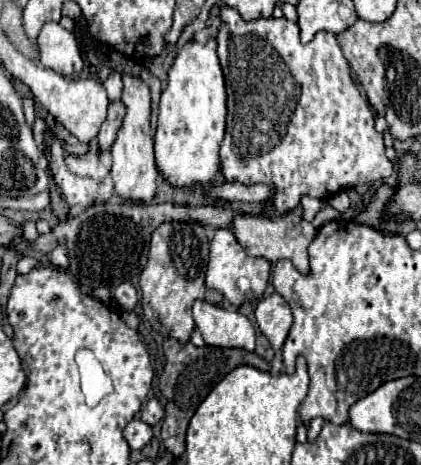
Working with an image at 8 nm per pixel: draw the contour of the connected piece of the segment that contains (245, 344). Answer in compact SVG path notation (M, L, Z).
M196 301L192 317L204 341L212 347L236 347L254 351L256 329L244 315L206 301Z

